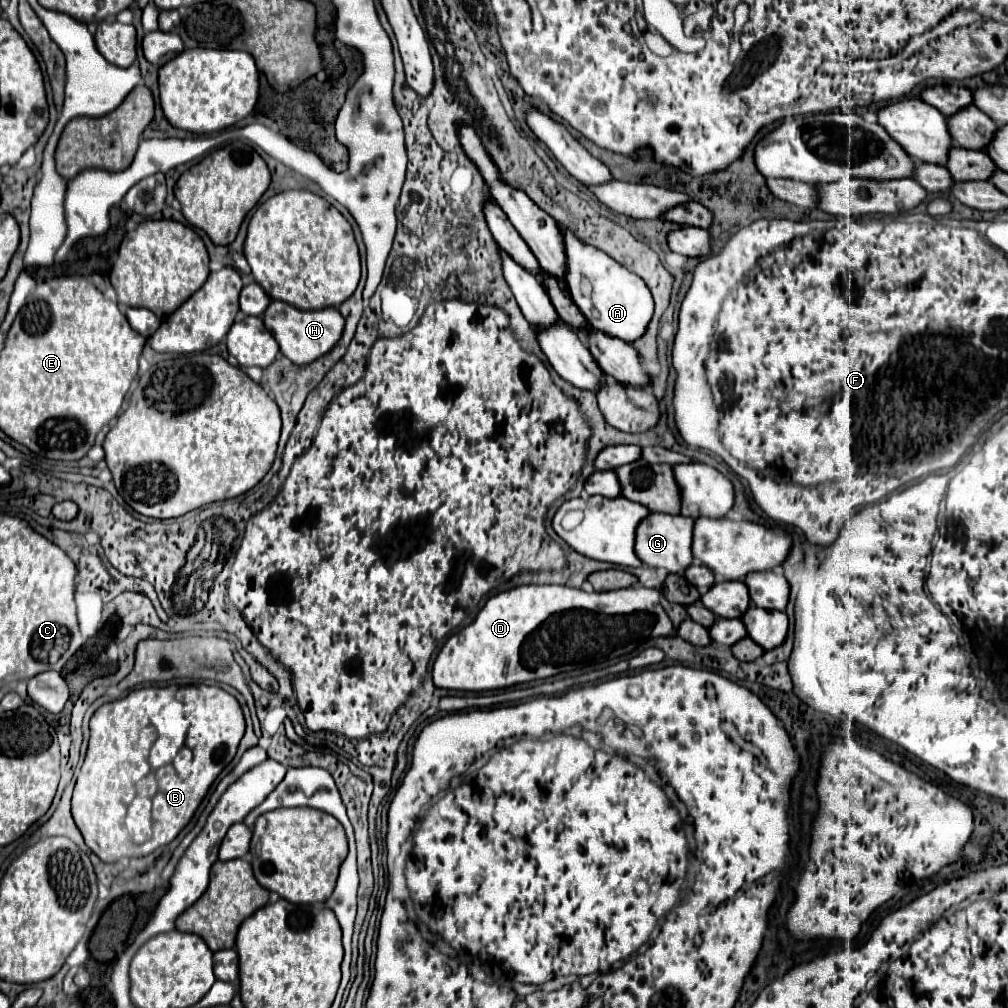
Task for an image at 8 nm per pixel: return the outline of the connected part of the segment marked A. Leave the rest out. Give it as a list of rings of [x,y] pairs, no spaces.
[[[562,230],[562,234],[566,240],[568,254],[566,284],[574,304],[580,308],[580,312],[586,316],[594,330],[634,344],[638,338],[646,334],[646,328],[654,314],[654,300],[644,280],[622,268],[622,264],[606,256],[602,250],[594,250],[592,246],[582,244],[572,232]]]

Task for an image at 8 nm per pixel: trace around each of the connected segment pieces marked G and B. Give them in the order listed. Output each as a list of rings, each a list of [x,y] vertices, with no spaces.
[[[652,512],[636,532],[636,554],[638,558],[654,568],[666,568],[670,574],[684,574],[692,564],[692,528],[694,520],[684,516],[662,516]]]
[[[178,684],[166,686],[166,688],[140,688],[130,692],[126,698],[108,702],[104,706],[100,706],[92,720],[90,720],[90,744],[88,744],[88,754],[84,758],[76,788],[74,788],[74,796],[72,796],[72,812],[74,812],[74,820],[84,836],[86,846],[102,860],[102,862],[116,862],[120,858],[132,858],[132,856],[148,856],[152,854],[156,848],[170,844],[180,830],[192,820],[194,812],[198,810],[200,802],[204,800],[204,796],[208,794],[212,782],[218,778],[218,774],[232,762],[232,758],[236,756],[238,744],[244,736],[246,730],[246,722],[244,722],[244,714],[242,708],[238,704],[238,700],[228,694],[226,690],[218,688],[218,686],[207,686],[206,684],[188,684],[179,686]]]

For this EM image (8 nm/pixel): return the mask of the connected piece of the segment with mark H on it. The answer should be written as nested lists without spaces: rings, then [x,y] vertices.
[[[272,302],[264,312],[264,324],[268,332],[278,340],[282,354],[298,366],[310,364],[320,356],[328,354],[334,348],[334,344],[342,338],[344,322],[344,316],[336,308],[298,310],[286,302]]]

